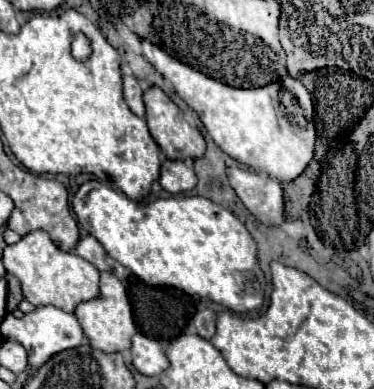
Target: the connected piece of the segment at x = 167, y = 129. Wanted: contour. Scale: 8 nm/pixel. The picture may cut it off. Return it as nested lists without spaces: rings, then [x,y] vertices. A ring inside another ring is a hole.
[[[149,88],[145,94],[143,94],[143,100],[145,100],[145,106],[147,106],[147,126],[149,126],[149,132],[151,136],[157,140],[161,152],[165,152],[165,156],[169,160],[197,160],[197,158],[203,158],[205,156],[205,140],[201,136],[199,130],[191,128],[185,120],[183,120],[183,114],[181,110],[177,108],[175,102],[171,102],[171,98],[161,90],[161,88]]]

